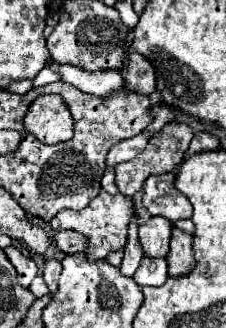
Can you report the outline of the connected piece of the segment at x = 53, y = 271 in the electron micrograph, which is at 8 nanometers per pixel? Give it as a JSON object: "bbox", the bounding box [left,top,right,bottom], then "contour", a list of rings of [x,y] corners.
{"bbox":[43,259,61,293],"contour":[[[51,259],[51,263],[45,263],[45,271],[43,271],[43,279],[49,287],[51,293],[57,291],[57,279],[59,279],[59,273],[61,273],[61,263],[57,259]]]}

